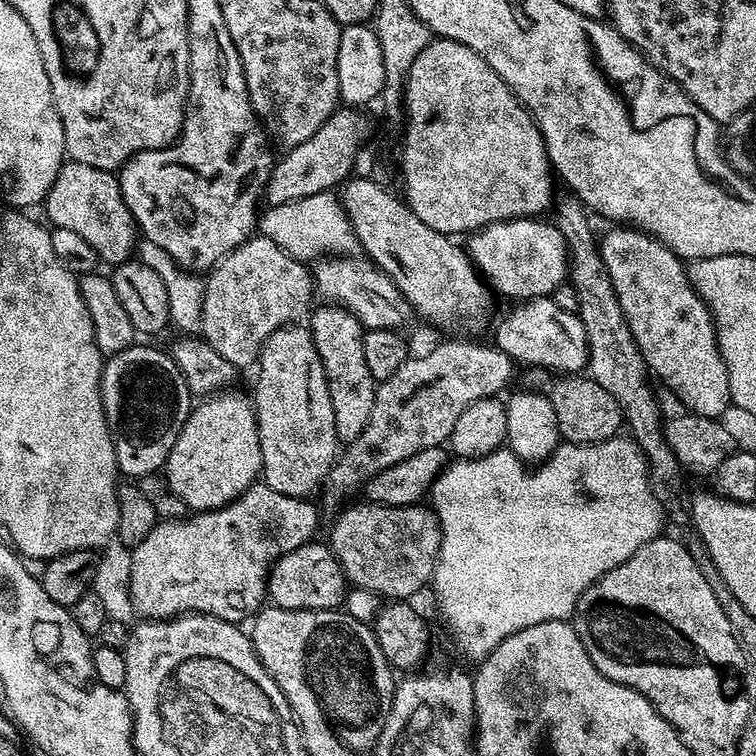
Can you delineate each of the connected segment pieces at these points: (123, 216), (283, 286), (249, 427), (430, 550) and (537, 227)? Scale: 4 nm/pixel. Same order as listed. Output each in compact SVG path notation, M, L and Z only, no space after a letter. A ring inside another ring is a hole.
M77 160L64 163L58 170L58 178L54 178L54 186L50 186L48 199L44 201L42 208L43 211L48 211L55 227L78 234L93 248L95 255L101 261L104 259L109 266L123 264L137 247L136 222L122 198L119 179L112 172L86 166Z
M256 234L244 244L239 244L211 269L207 277L201 318L203 339L214 346L214 350L218 350L218 354L222 354L222 358L226 358L226 362L233 364L237 370L244 370L247 364L255 365L266 338L270 338L274 330L299 321L296 319L304 311L309 311L308 303L312 300L312 292L314 296L314 276L309 269L307 272L304 268L307 267L301 261L295 260L289 252L282 250L265 236Z
M216 394L201 399L193 407L170 450L168 463L162 469L170 490L174 490L174 494L182 498L185 509L192 512L212 512L234 502L251 484L257 483L262 472L262 446L253 405L249 401L247 404L240 396L228 395L232 394Z
M363 502L357 508L348 506L339 513L336 525L332 528L332 540L330 547L338 562L342 566L344 575L348 577L349 585L357 588L365 588L376 593L381 598L387 598L392 602L400 602L405 598L412 598L423 584L431 581L436 560L440 556L440 519L437 518L431 507L420 504L408 504L407 506L386 506L385 504L373 504Z
M544 218L502 220L481 228L466 244L466 251L479 273L497 293L509 296L512 302L551 296L559 284L565 283L570 272L568 243L555 223Z

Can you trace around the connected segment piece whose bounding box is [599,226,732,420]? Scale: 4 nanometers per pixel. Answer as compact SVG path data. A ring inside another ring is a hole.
M631 226L613 227L613 232L608 232L599 241L600 253L606 262L606 270L610 274L610 282L614 282L614 294L618 298L618 302L622 306L622 314L626 318L626 322L630 326L630 334L634 334L634 342L638 346L638 350L642 354L645 364L648 366L649 373L653 377L656 376L680 399L681 409L687 410L694 416L705 416L711 420L723 417L723 412L730 408L732 399L730 398L730 378L726 374L726 366L724 359L720 356L720 347L716 345L716 326L712 322L712 315L708 312L708 307L702 302L702 298L692 288L691 282L688 280L685 261L674 255L661 240L655 240L653 236L647 232L639 231Z

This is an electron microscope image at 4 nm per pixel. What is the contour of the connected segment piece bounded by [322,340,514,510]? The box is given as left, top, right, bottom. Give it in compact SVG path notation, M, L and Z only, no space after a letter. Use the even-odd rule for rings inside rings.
M448 340L425 356L413 355L390 378L379 381L366 427L358 438L343 445L324 479L325 506L343 509L374 474L382 474L382 470L403 462L410 454L418 454L418 450L447 445L452 439L454 422L458 422L466 406L482 398L499 397L512 376L514 361L502 349L488 344Z

